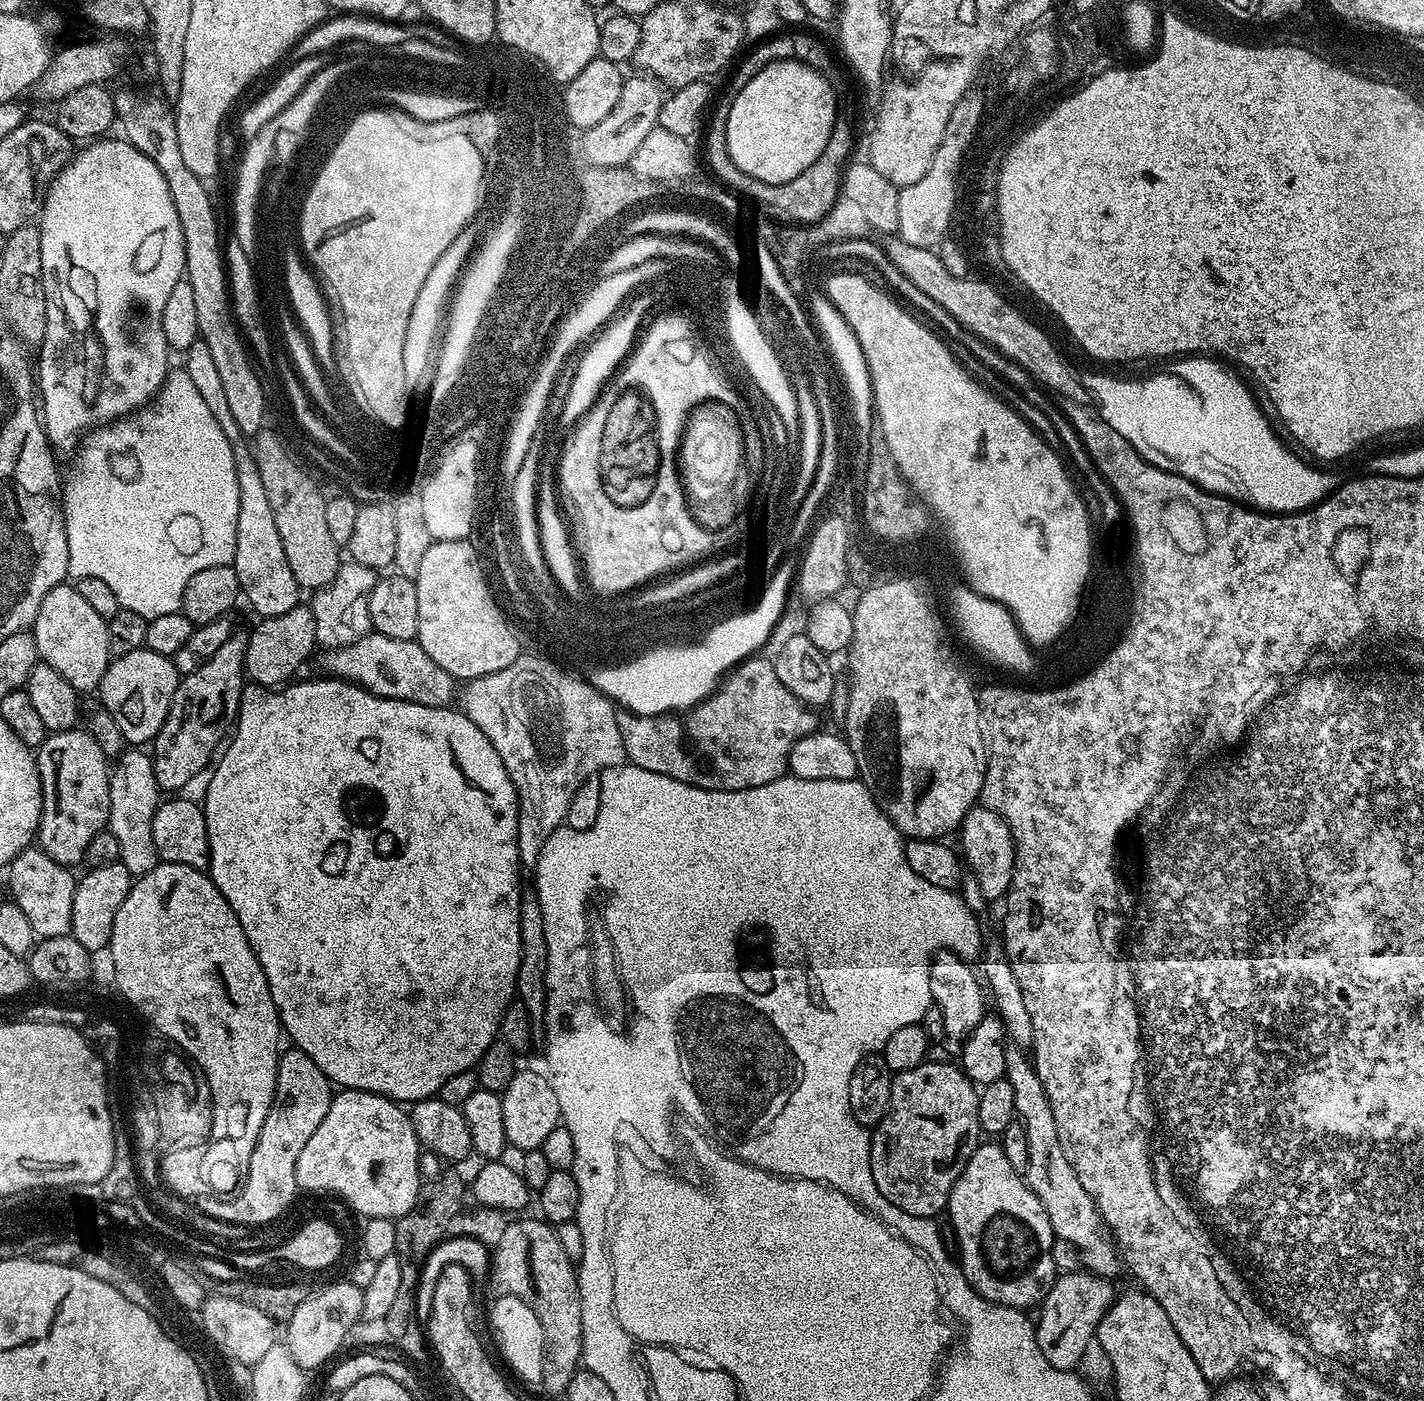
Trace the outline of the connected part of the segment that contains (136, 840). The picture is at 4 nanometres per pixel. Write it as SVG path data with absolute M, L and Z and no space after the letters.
M127 749L120 754L116 763L109 773L110 814L107 831L114 834L118 841L120 863L134 878L139 878L160 862L157 846L154 845L153 818L162 800L162 790L157 786L151 755L147 751Z

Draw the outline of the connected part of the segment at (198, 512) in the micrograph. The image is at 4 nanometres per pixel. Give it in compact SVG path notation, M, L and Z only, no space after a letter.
M183 370L169 371L168 376L164 379L164 384L161 385L159 392L156 393L154 399L145 404L143 408L132 413L131 416L122 420L113 420L112 423L97 427L95 430L89 431L87 435L83 437L82 443L79 445L78 451L75 453L76 465L72 468L72 473L68 476L68 481L64 484L64 500L62 496L62 511L64 514L64 529L66 530L66 542L70 546L70 562L68 563L68 571L73 577L79 578L81 576L89 576L90 578L102 578L102 581L106 582L107 586L114 592L114 597L117 598L117 602L120 608L134 611L136 614L140 614L146 621L158 618L161 614L174 614L180 611L180 603L182 602L182 594L186 590L186 582L190 582L190 578L194 578L194 574L198 574L198 570L207 570L210 566L226 566L232 563L234 558L234 550L236 549L236 535L238 534L238 490L228 490L224 492L226 488L226 482L230 488L234 488L232 480L224 480L224 476L206 476L206 460L194 460L194 432L192 432L192 387L194 382L190 382L190 374L186 374Z

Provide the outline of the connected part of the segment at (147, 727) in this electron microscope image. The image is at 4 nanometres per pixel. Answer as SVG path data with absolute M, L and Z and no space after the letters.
M140 647L132 653L115 657L109 663L98 689L99 703L113 716L129 745L144 746L155 740L158 730L162 730L162 722L166 722L166 714L181 679L171 658Z

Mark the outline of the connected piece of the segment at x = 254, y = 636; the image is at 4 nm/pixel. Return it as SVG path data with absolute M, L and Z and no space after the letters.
M297 606L286 610L286 614L261 619L259 623L248 637L244 670L249 681L272 690L287 685L291 681L288 679L311 658L312 651L317 651L314 614L311 607Z

